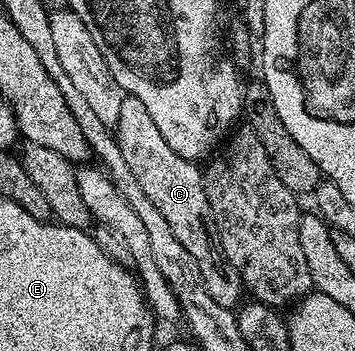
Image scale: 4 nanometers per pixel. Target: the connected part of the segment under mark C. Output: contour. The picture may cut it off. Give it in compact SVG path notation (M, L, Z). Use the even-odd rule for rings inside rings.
M126 96L122 100L122 112L118 116L114 133L118 148L122 148L126 165L134 171L142 192L146 192L158 212L162 212L162 217L166 224L170 224L170 229L174 231L182 248L186 248L186 252L194 256L202 271L202 284L206 284L206 292L210 292L210 296L218 304L222 304L222 308L235 311L246 294L244 281L220 247L214 216L210 212L210 200L206 200L201 167L196 162L178 156L178 152L174 152L174 148L170 148L170 144L162 140L158 124L154 124L150 112L146 112L146 104L142 104L142 100L137 98Z

